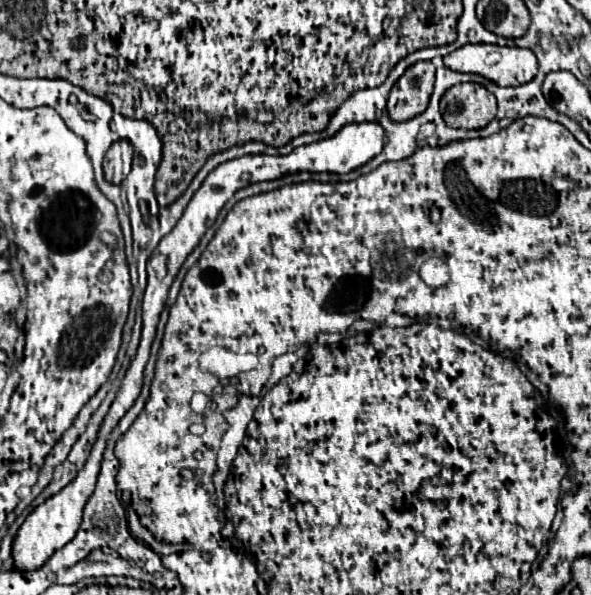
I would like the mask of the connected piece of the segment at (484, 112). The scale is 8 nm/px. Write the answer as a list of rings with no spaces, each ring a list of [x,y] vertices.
[[[457,83],[441,97],[441,115],[449,127],[481,129],[495,113],[495,95],[479,83]]]

